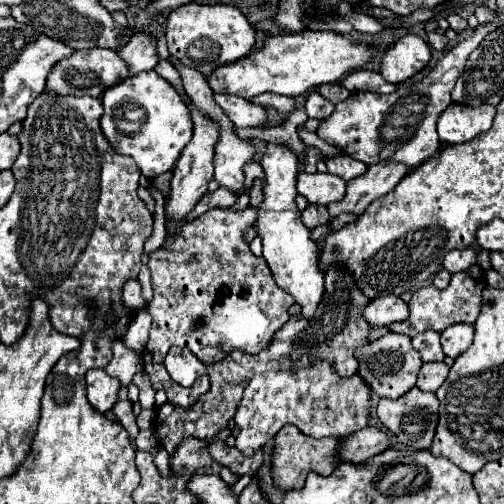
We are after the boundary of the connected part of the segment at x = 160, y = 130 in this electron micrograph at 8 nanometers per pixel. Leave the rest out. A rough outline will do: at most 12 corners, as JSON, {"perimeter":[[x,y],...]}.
{"perimeter":[[155,70],[105,90],[101,128],[147,178],[191,140],[189,108]]}

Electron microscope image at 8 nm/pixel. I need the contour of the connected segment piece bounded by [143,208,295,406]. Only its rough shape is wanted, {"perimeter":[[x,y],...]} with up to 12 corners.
{"perimeter":[[213,208],[149,254],[143,370],[171,404],[173,346],[205,364],[261,352],[295,304]]}

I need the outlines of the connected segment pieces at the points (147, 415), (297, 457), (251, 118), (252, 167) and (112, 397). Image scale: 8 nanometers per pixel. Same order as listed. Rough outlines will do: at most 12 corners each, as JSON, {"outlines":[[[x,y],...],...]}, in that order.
{"outlines":[[[142,409],[136,417],[140,430],[153,426],[155,409]],[[293,426],[273,442],[273,484],[305,486],[309,472],[329,476],[333,444]],[[233,94],[215,102],[235,128],[263,126],[265,108]],[[251,162],[244,167],[245,188],[251,187],[254,178],[265,184],[261,165]],[[105,370],[87,372],[87,398],[97,412],[113,410],[121,382]]]}

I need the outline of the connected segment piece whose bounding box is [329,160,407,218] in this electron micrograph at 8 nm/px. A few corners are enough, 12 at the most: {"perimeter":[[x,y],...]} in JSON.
{"perimeter":[[393,160],[369,166],[347,182],[341,212],[363,214],[373,200],[391,192],[405,174]]}

